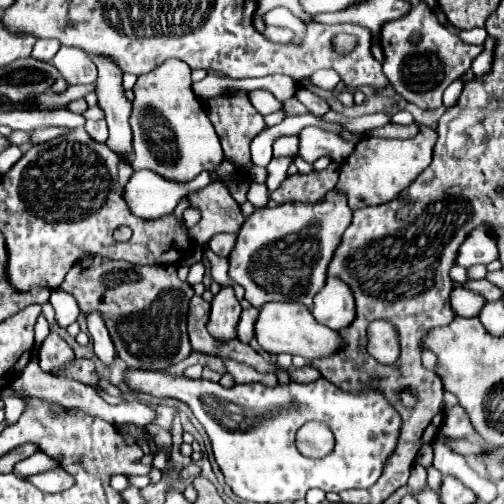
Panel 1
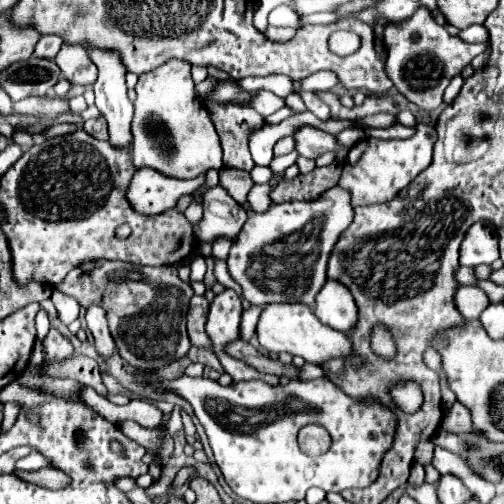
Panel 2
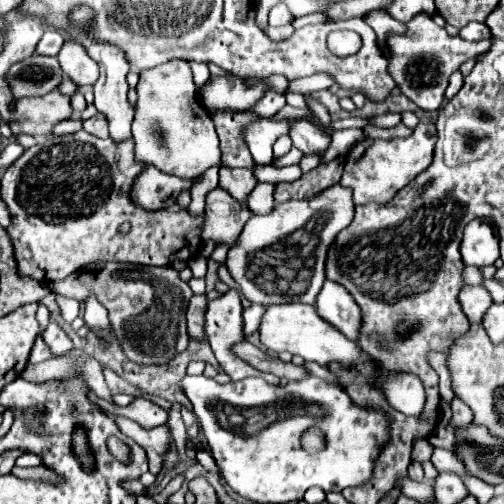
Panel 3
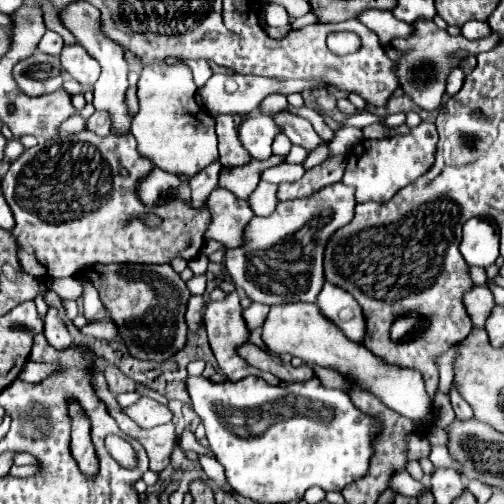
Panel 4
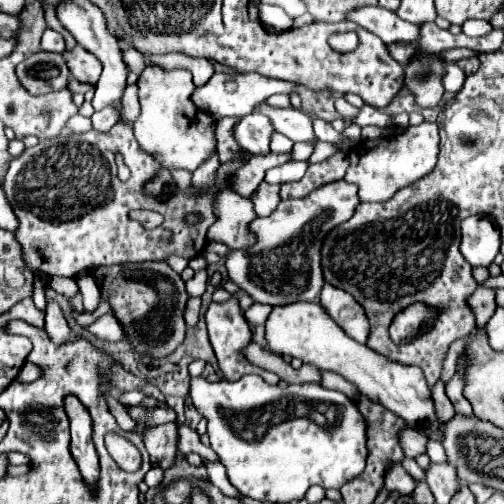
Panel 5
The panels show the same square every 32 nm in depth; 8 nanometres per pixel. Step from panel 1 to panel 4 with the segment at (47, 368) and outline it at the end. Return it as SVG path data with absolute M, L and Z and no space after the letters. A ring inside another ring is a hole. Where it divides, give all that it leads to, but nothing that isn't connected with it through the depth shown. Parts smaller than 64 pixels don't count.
M50 306L48 314L46 314L46 322L44 322L44 336L54 348L62 350L62 348L68 348L72 344L72 336L68 334L64 320L58 316L60 316L58 308Z

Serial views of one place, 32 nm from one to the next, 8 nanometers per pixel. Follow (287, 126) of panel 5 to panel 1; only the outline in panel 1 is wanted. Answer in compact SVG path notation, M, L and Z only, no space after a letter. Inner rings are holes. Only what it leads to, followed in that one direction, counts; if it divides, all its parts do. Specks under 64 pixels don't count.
M316 126L304 128L300 134L300 156L306 162L316 162L320 156L330 154L334 158L334 162L342 164L354 150L352 142L344 142L340 140L338 134L332 132L324 132Z

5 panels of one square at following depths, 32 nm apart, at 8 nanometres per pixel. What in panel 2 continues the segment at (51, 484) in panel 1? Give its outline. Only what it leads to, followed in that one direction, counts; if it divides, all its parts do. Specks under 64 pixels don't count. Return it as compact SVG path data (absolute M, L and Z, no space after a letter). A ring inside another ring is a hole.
M46 468L46 470L36 470L35 472L15 471L18 478L28 480L28 482L36 482L40 486L48 486L48 488L60 488L68 484L68 476L62 474L60 470L54 468Z

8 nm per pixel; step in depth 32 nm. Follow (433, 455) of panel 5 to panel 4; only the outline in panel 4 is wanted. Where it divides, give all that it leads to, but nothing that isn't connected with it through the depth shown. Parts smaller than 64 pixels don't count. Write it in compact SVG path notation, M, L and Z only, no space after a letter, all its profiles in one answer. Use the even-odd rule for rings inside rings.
M430 446L430 460L434 466L452 466L452 458L448 456L448 450L444 450L444 446Z

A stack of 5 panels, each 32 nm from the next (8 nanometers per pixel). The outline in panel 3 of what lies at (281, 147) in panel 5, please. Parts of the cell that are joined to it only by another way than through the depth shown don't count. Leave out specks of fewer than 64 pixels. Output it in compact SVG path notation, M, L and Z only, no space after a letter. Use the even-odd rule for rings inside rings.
M280 136L273 145L274 157L280 158L281 156L284 156L284 154L288 154L288 152L290 152L290 146L292 146L290 138L288 138L288 136Z

